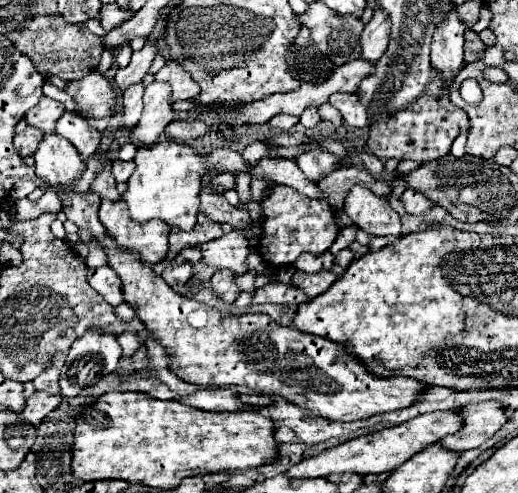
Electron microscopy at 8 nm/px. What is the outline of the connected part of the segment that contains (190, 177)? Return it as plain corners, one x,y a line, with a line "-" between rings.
159,141
153,147
139,147
135,153
135,173
127,181
129,189
123,195
131,219
137,223
161,219
183,231
191,231
197,223
199,213
199,191
201,179
209,171
201,153
189,145

